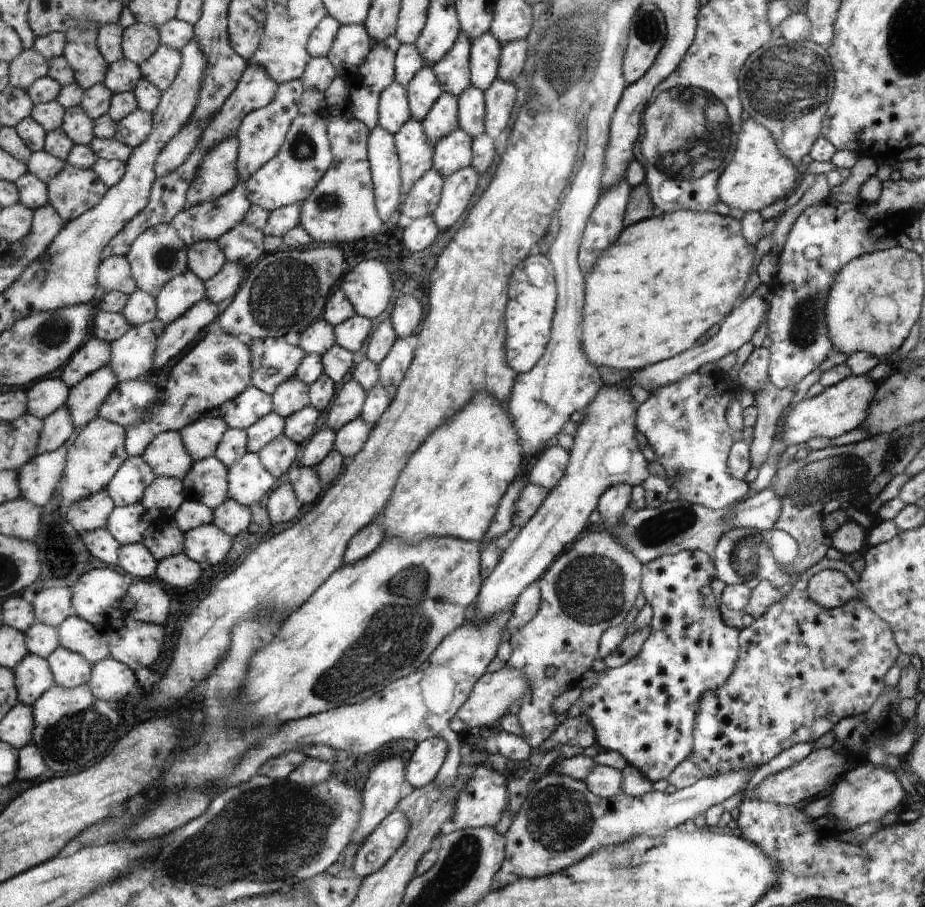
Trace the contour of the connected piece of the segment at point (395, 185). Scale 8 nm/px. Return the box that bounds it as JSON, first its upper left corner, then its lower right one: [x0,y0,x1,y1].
[367,125,402,222]

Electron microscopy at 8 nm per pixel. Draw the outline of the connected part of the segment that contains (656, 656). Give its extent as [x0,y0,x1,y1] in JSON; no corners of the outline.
[581,550,738,783]

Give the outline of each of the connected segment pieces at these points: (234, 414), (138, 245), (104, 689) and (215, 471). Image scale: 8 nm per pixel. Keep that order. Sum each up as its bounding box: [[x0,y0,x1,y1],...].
[[220,386,274,429],[127,223,191,298],[89,656,136,703],[185,457,231,509]]

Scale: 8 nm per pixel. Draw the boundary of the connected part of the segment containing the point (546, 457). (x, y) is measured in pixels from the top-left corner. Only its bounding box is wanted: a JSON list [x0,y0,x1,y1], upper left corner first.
[528,445,569,492]

